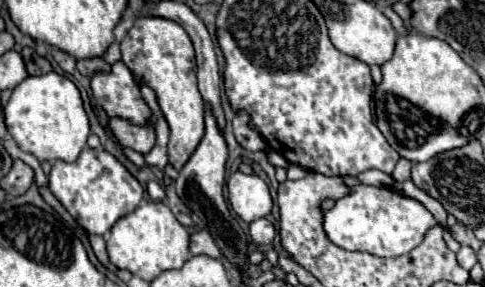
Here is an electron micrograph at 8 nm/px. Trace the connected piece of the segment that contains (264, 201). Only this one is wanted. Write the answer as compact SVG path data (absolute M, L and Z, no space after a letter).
M237 170L231 174L227 188L233 210L245 222L253 222L271 214L273 198L269 194L267 184L257 174L243 174Z

